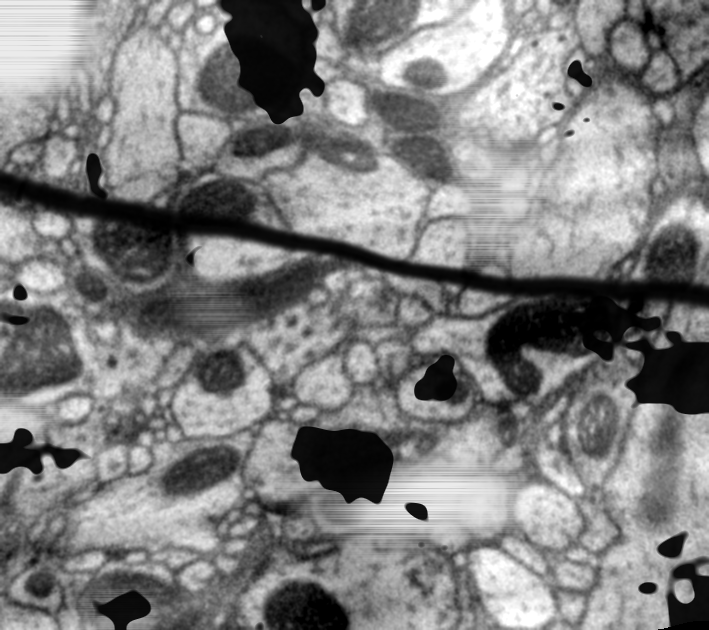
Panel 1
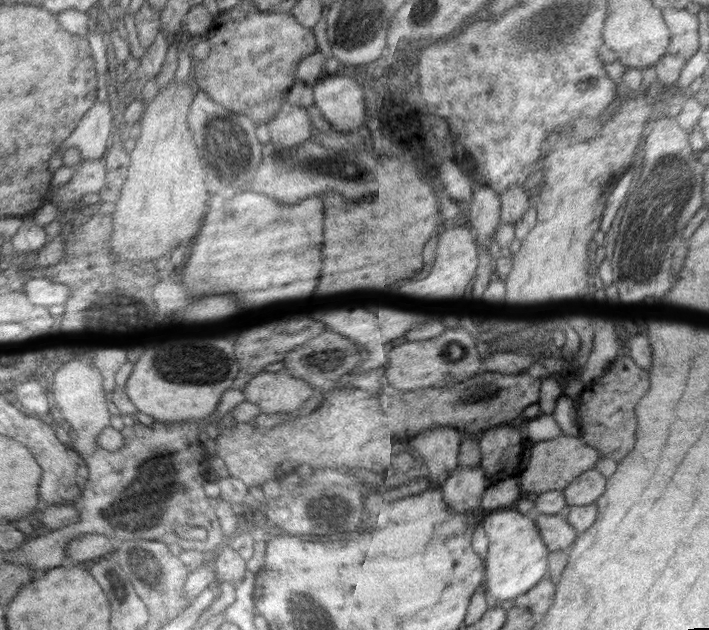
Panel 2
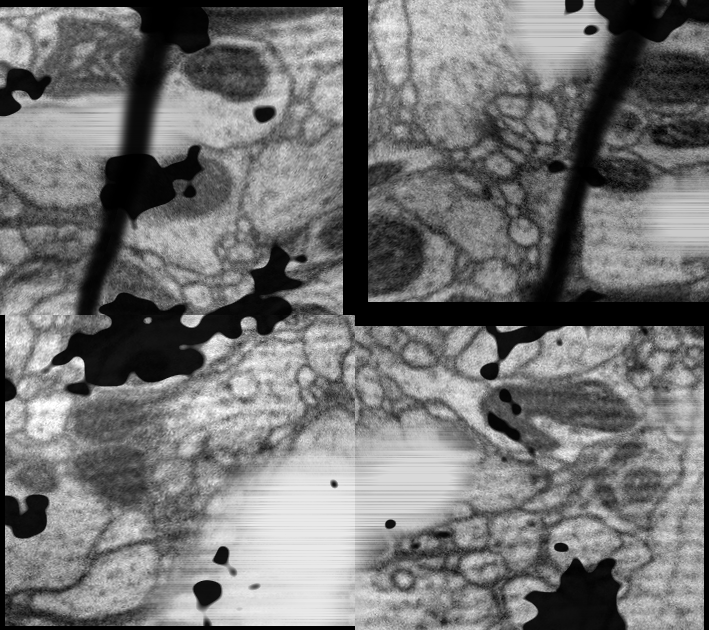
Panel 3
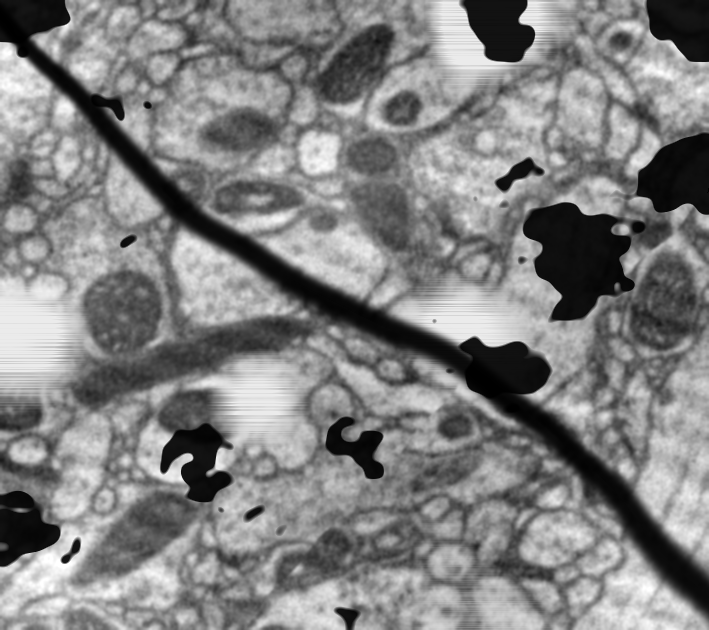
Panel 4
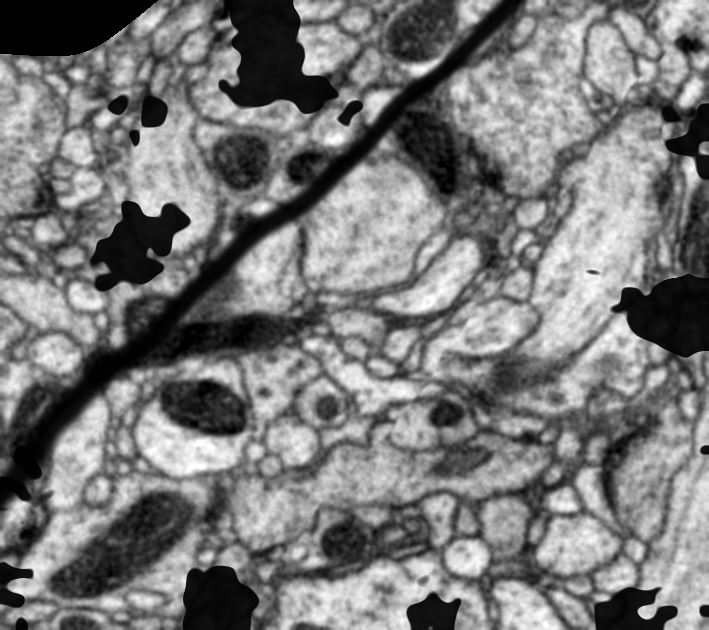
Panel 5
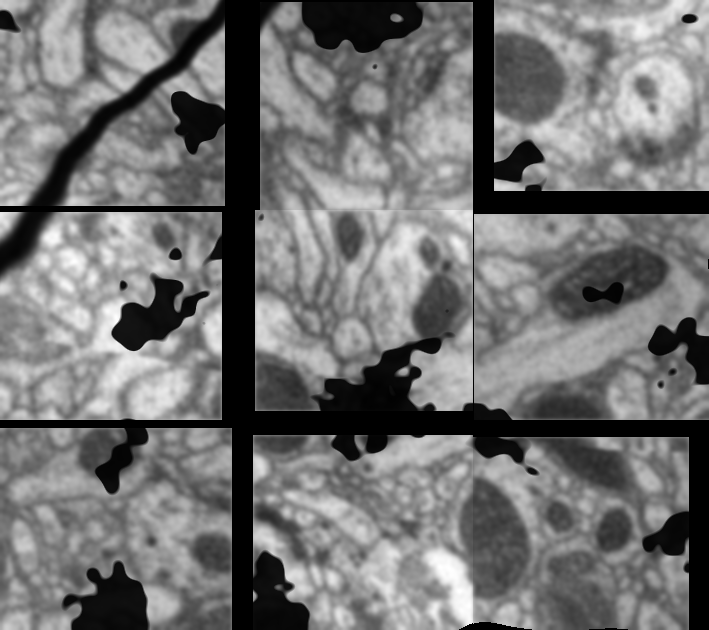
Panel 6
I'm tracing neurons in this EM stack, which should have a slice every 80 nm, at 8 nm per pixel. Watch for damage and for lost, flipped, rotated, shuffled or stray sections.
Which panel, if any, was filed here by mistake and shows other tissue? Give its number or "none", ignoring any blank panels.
6

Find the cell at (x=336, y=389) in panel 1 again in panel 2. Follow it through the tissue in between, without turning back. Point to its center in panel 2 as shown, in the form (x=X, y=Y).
(x=275, y=391)

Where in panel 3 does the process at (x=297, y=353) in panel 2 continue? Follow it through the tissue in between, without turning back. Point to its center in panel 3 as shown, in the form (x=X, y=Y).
(x=368, y=382)

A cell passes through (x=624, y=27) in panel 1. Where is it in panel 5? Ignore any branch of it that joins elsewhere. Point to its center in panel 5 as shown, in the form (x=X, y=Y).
(x=672, y=60)

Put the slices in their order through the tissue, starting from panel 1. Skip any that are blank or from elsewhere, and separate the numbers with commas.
1, 3, 4, 5, 2

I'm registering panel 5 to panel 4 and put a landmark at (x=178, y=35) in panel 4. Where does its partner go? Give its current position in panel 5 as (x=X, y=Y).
(x=216, y=5)

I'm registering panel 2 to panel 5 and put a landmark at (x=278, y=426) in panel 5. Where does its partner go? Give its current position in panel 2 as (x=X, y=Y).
(x=262, y=376)

